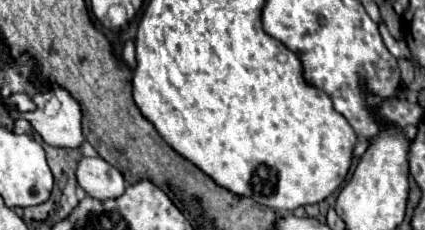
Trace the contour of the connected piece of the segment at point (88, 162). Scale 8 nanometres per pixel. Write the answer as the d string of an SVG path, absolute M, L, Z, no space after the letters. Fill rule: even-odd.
M83 157L77 163L75 175L77 175L77 183L85 189L85 193L101 201L115 199L125 191L125 181L121 173L101 157L95 159Z

